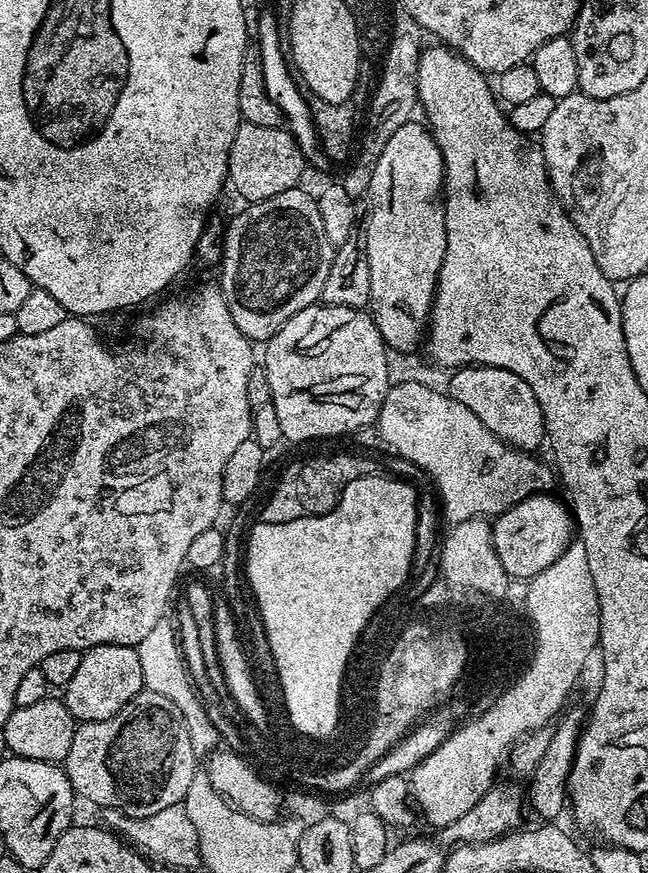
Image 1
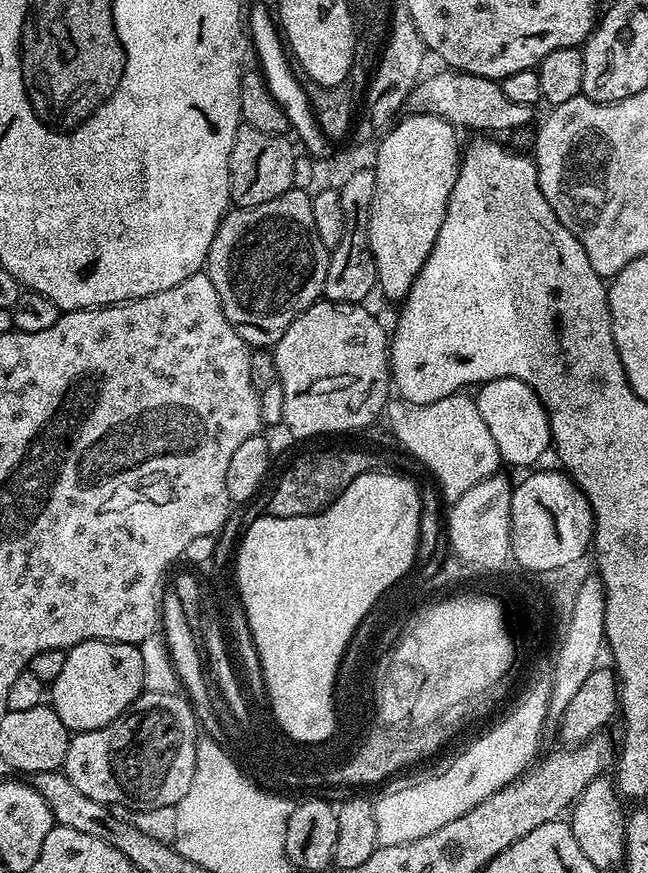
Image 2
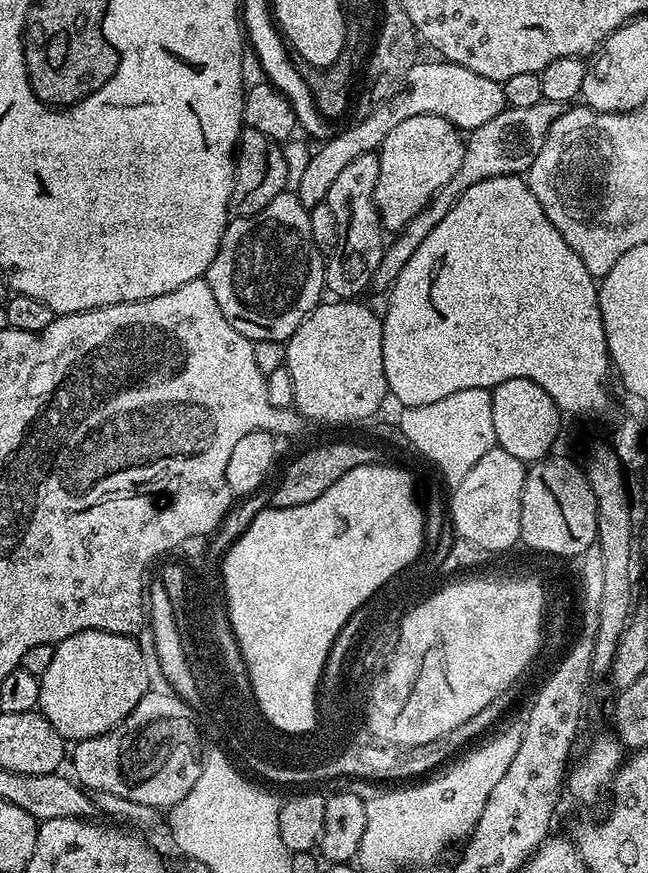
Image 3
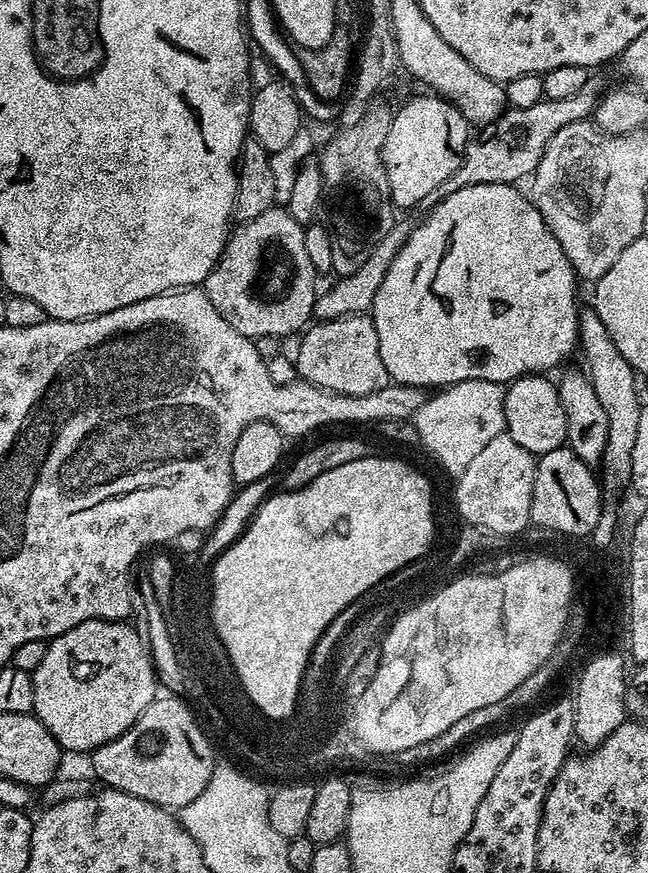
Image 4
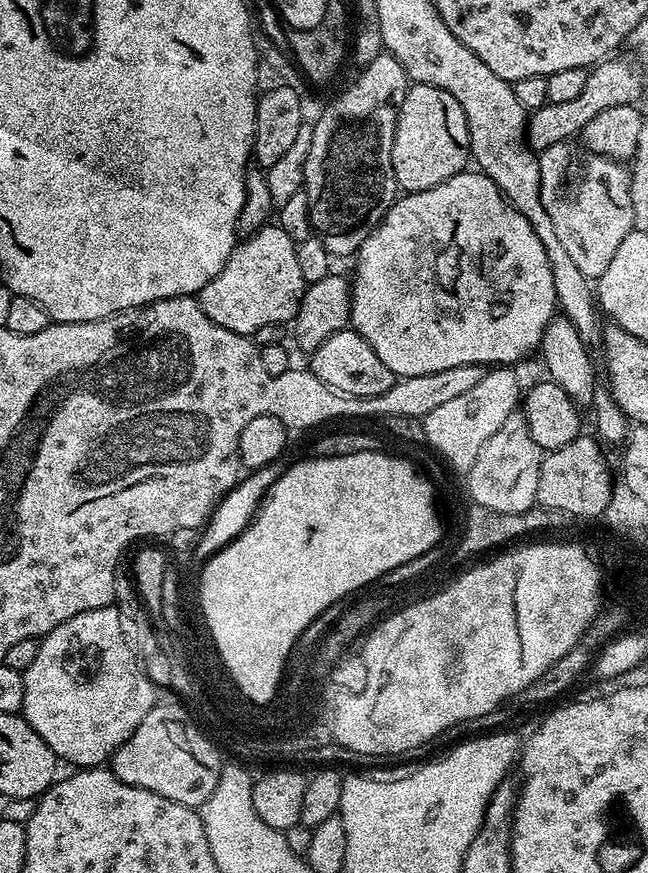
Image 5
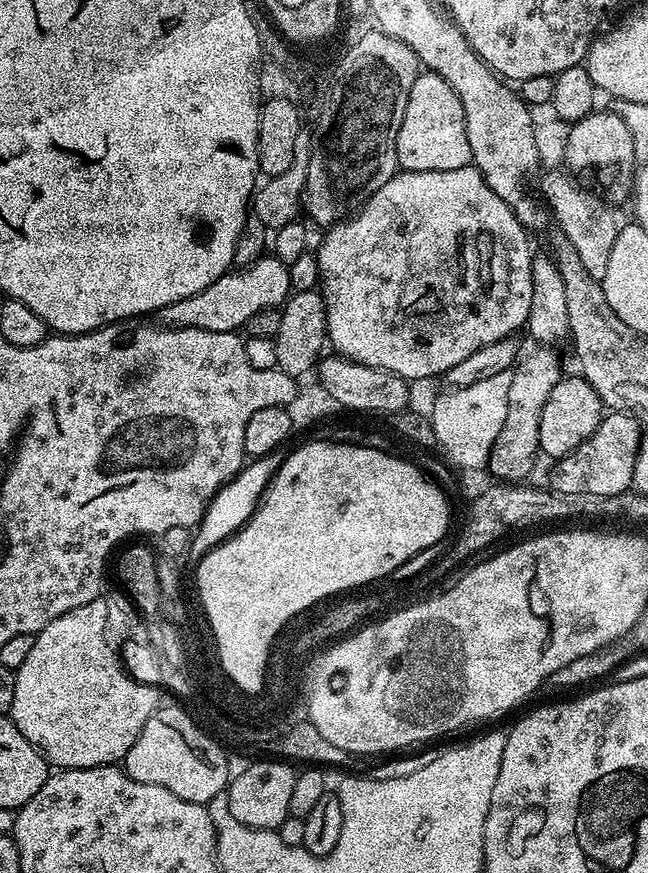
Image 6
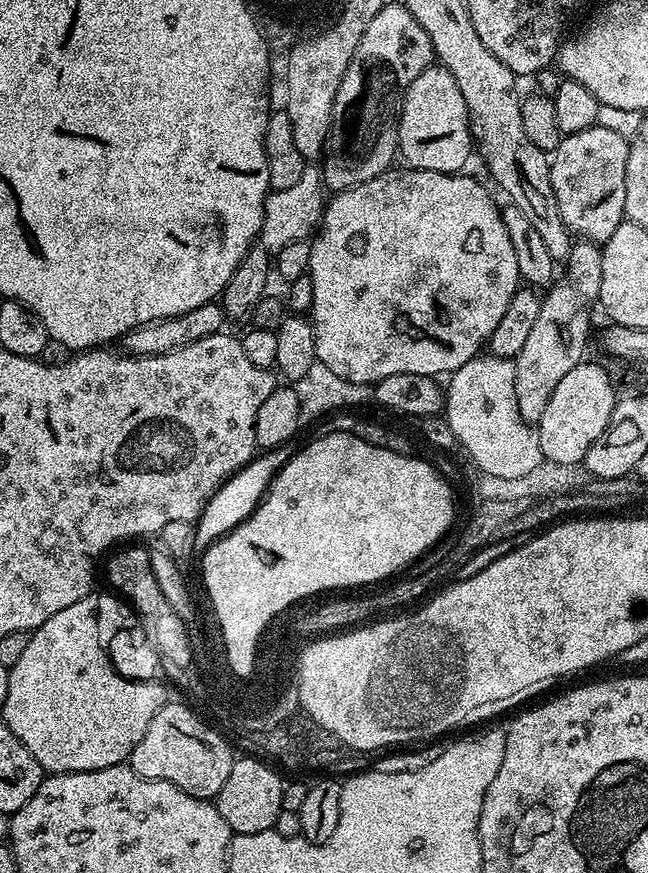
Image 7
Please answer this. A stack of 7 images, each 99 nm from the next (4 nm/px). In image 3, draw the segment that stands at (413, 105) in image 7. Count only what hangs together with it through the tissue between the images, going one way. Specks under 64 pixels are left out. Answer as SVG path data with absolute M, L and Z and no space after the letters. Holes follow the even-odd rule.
M437 116L406 118L406 122L394 126L394 130L386 134L378 149L380 165L374 190L376 208L385 229L402 230L418 210L428 205L432 195L454 178L458 166L462 166L465 143L461 129Z

